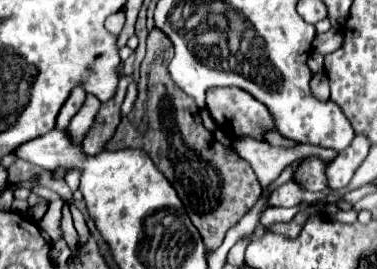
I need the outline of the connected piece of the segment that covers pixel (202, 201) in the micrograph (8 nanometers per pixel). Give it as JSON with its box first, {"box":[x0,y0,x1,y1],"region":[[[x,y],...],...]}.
{"box":[107,28,261,250],"region":[[[153,28],[147,38],[147,56],[141,64],[135,108],[131,114],[121,118],[121,124],[107,148],[143,148],[177,190],[189,218],[205,238],[205,248],[217,250],[227,230],[235,226],[257,202],[261,186],[249,162],[241,160],[235,150],[225,148],[203,126],[195,100],[181,92],[169,76],[167,64],[171,58],[173,46],[169,38]]]}

